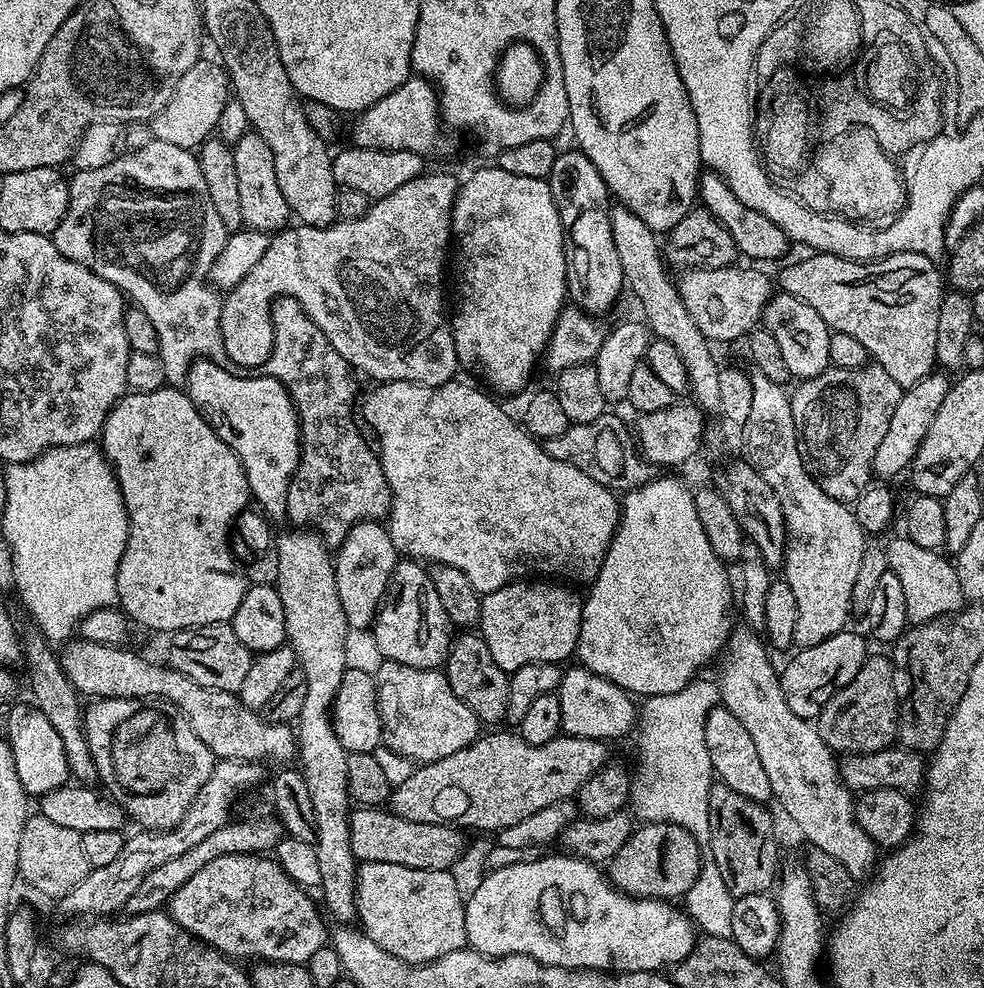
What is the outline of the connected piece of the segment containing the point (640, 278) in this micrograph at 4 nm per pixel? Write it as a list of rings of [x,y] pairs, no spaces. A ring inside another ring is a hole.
[[[623,206],[613,207],[608,212],[608,217],[610,218],[610,234],[614,234],[614,250],[618,250],[618,262],[622,262],[625,285],[630,289],[630,292],[632,288],[633,294],[640,299],[640,308],[644,311],[645,316],[643,319],[646,321],[651,335],[657,340],[670,342],[678,350],[678,354],[686,366],[691,399],[703,408],[705,413],[715,413],[720,406],[718,402],[718,374],[721,365],[716,364],[715,358],[712,357],[713,345],[702,334],[702,330],[698,330],[698,322],[694,322],[694,318],[690,318],[690,310],[686,310],[677,285],[673,279],[671,282],[664,270],[664,268],[666,269],[666,260],[662,255],[661,241],[660,244],[656,241],[659,240],[657,233],[652,232],[650,226],[646,226],[646,222],[642,222],[642,218],[638,218],[638,214],[634,214],[630,209]]]

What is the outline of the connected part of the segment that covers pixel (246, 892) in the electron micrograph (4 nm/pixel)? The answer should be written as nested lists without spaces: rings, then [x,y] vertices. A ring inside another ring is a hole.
[[[230,854],[206,862],[206,866],[202,866],[202,870],[198,870],[198,874],[182,886],[182,890],[172,895],[170,915],[182,930],[233,961],[272,960],[275,964],[307,965],[310,954],[315,954],[330,940],[330,928],[320,917],[321,909],[318,904],[316,909],[315,902],[307,894],[303,887],[285,874],[275,859],[264,854]]]

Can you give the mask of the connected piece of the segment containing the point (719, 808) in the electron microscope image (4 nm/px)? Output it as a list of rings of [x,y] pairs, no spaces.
[[[716,782],[713,783],[710,794],[708,795],[708,801],[710,802],[710,842],[707,847],[710,849],[710,858],[718,866],[718,871],[722,874],[722,879],[726,882],[726,890],[730,890],[730,894],[733,898],[739,898],[741,896],[749,896],[750,894],[758,894],[759,892],[767,893],[769,889],[777,883],[778,880],[778,868],[776,872],[776,863],[780,860],[780,852],[776,849],[776,824],[772,821],[772,816],[767,812],[765,805],[759,800],[751,800],[746,798],[742,794],[738,794],[738,790],[730,790],[730,786]]]

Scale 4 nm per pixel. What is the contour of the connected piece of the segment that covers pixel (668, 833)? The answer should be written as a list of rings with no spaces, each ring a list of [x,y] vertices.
[[[641,823],[632,833],[632,837],[614,854],[614,858],[606,865],[606,875],[621,892],[637,898],[659,898],[669,902],[682,898],[690,886],[694,886],[694,878],[698,878],[702,863],[702,846],[682,826],[677,824]]]

